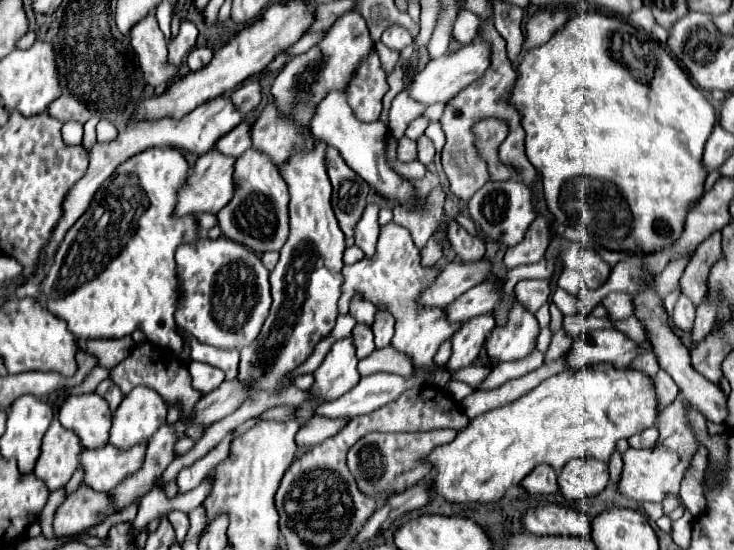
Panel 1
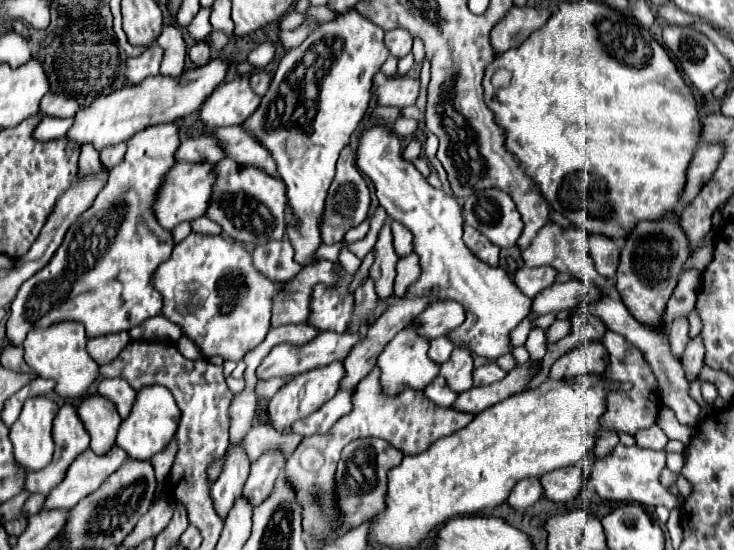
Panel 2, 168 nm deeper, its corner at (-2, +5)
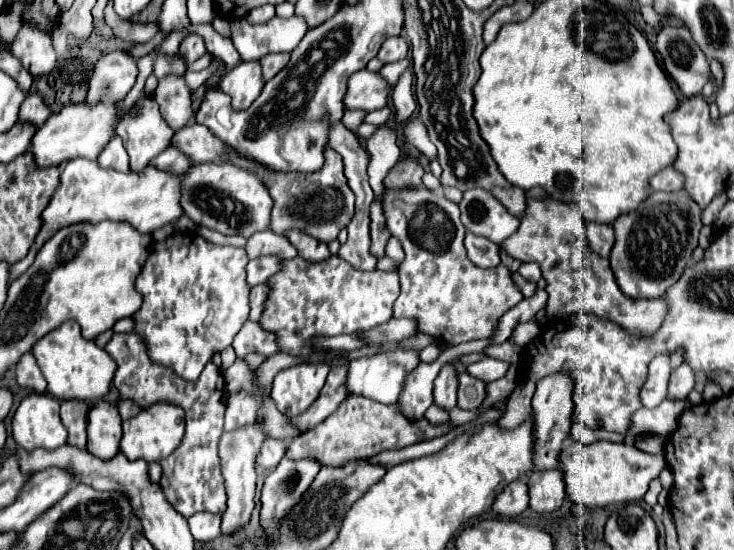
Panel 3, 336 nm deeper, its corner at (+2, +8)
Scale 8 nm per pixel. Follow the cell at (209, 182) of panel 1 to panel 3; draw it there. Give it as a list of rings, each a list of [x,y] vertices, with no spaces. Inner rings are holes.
[[[72,159],[72,163],[64,163],[60,175],[60,189],[52,195],[48,207],[42,213],[42,229],[30,249],[30,253],[20,261],[10,265],[8,285],[18,279],[34,261],[36,251],[62,227],[80,223],[80,221],[126,221],[142,233],[154,233],[156,229],[176,223],[184,209],[180,207],[180,179],[184,175],[172,175],[168,171],[160,171],[156,167],[146,167],[142,173],[120,173],[114,169],[104,169],[96,161],[90,159]]]

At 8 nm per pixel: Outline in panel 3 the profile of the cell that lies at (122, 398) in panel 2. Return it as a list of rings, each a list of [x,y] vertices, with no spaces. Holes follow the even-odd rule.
[[[118,399],[116,407],[118,407],[122,419],[130,419],[140,411],[140,407],[136,407],[136,403],[132,403],[132,399]]]

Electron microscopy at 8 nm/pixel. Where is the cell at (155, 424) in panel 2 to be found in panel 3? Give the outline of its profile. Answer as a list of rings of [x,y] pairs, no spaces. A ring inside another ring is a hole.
[[[156,403],[156,405],[148,405],[142,407],[142,411],[124,421],[122,423],[122,441],[120,441],[120,451],[128,457],[128,459],[144,459],[148,463],[152,461],[160,461],[164,457],[168,457],[180,443],[182,435],[184,435],[184,411],[180,407],[176,407],[174,403]]]

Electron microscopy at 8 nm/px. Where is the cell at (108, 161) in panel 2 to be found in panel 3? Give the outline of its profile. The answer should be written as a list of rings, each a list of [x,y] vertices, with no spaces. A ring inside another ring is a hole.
[[[114,137],[106,149],[98,155],[98,163],[102,167],[110,167],[110,169],[116,169],[116,171],[130,171],[128,169],[128,155],[126,155],[126,149],[122,145],[122,139],[120,137]]]

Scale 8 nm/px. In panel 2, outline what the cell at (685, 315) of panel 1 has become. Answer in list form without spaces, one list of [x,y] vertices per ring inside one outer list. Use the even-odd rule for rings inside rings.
[[[682,318],[682,320],[676,320],[676,326],[672,326],[672,332],[670,332],[670,352],[676,360],[680,360],[686,344],[688,344],[688,320]]]

